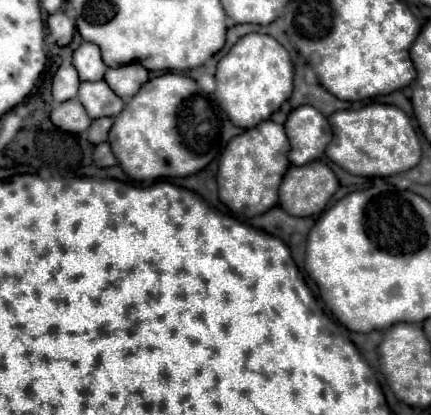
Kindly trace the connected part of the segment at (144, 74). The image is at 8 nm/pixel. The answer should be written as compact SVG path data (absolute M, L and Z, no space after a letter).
M126 64L120 68L108 68L104 80L108 86L124 100L128 102L136 92L142 88L142 84L150 78L148 70L140 64Z

